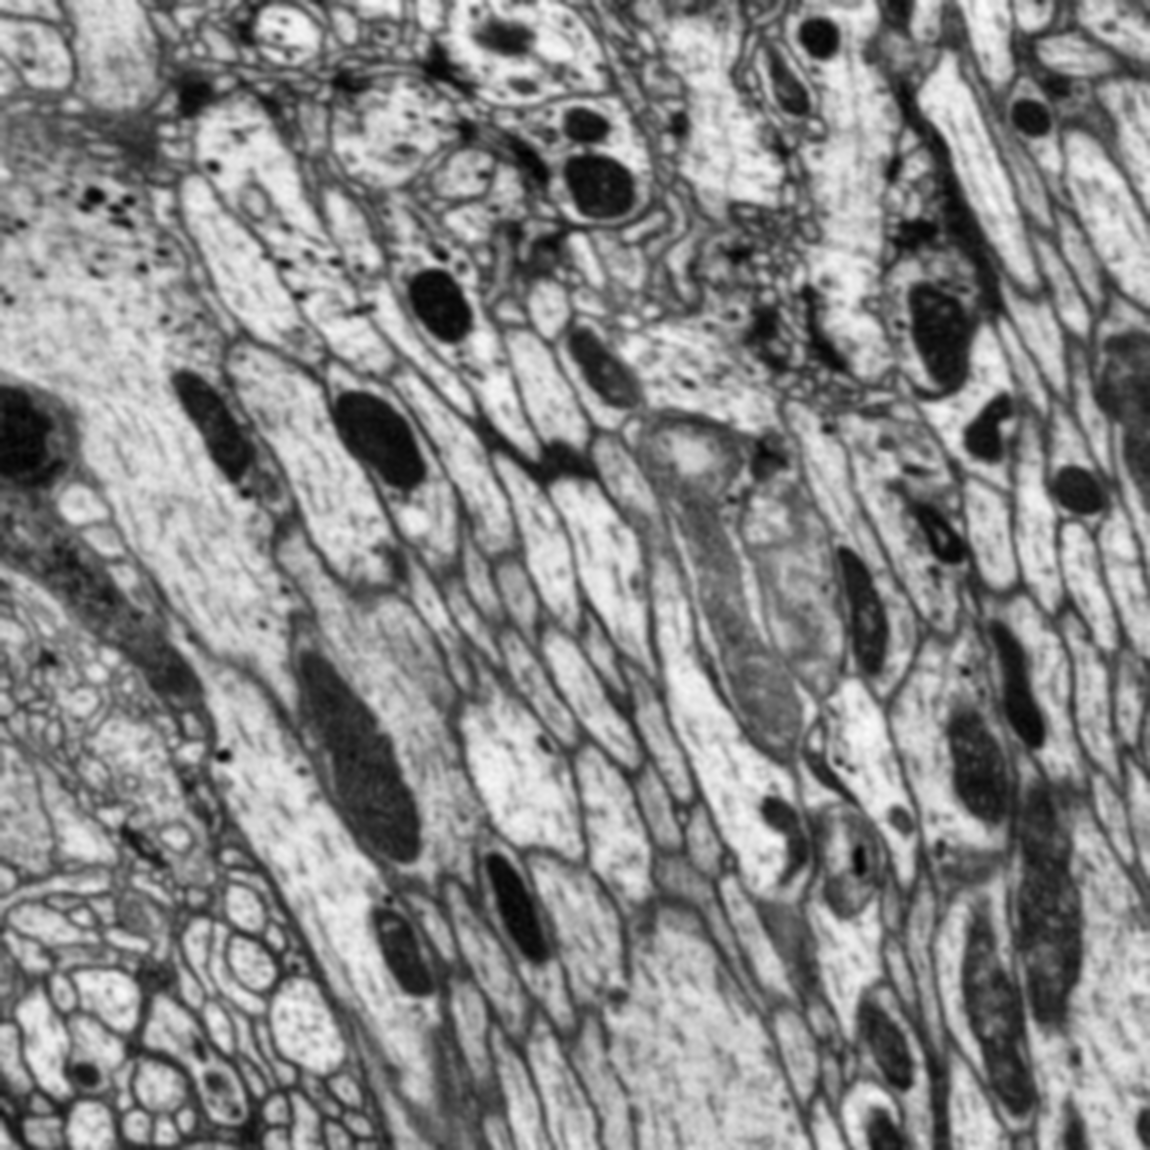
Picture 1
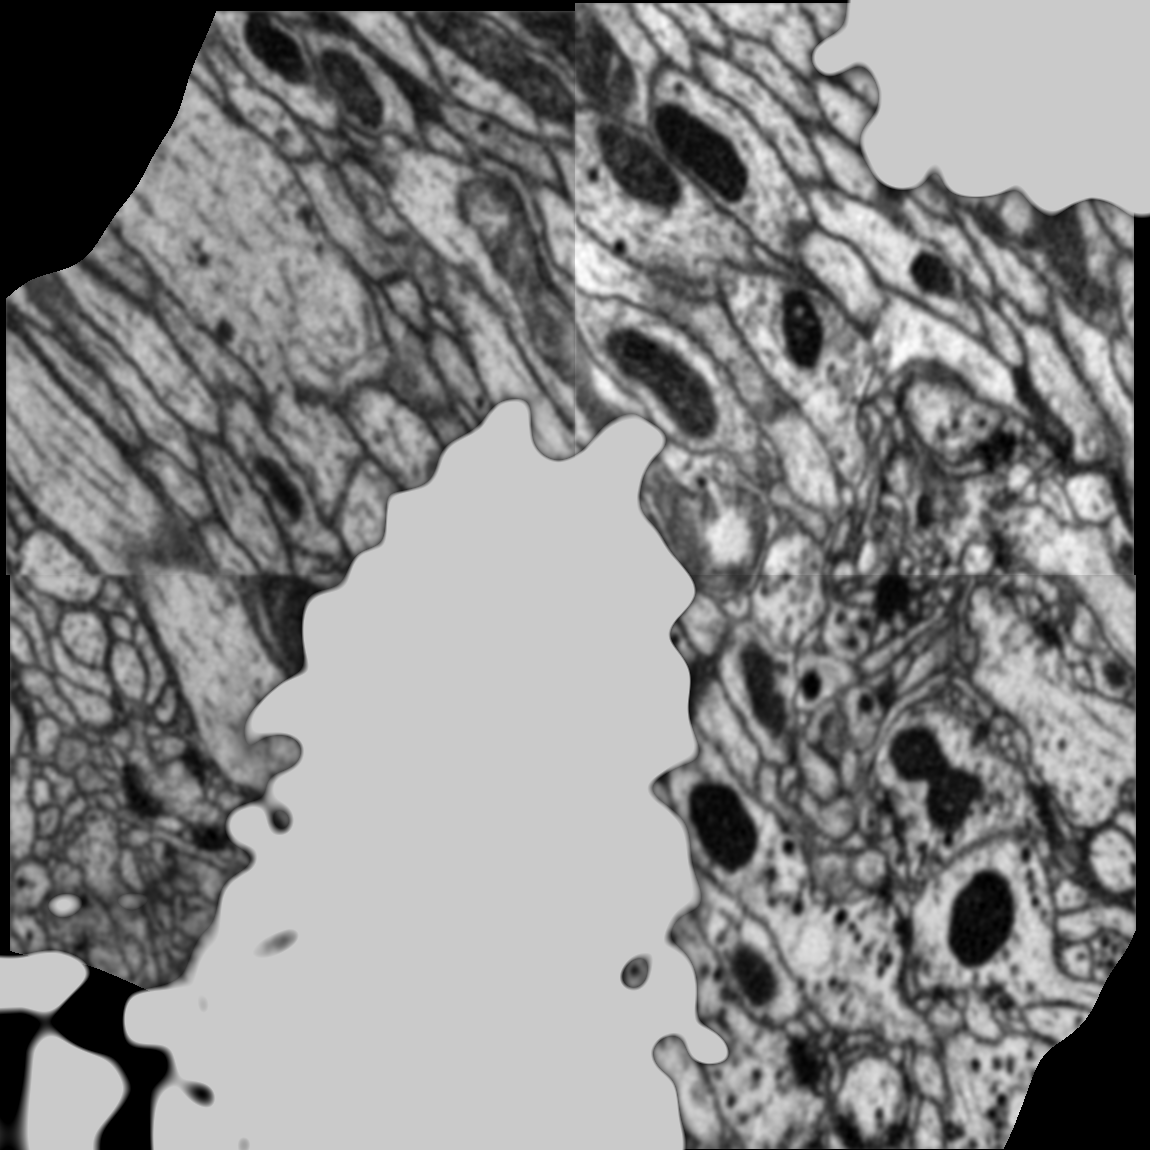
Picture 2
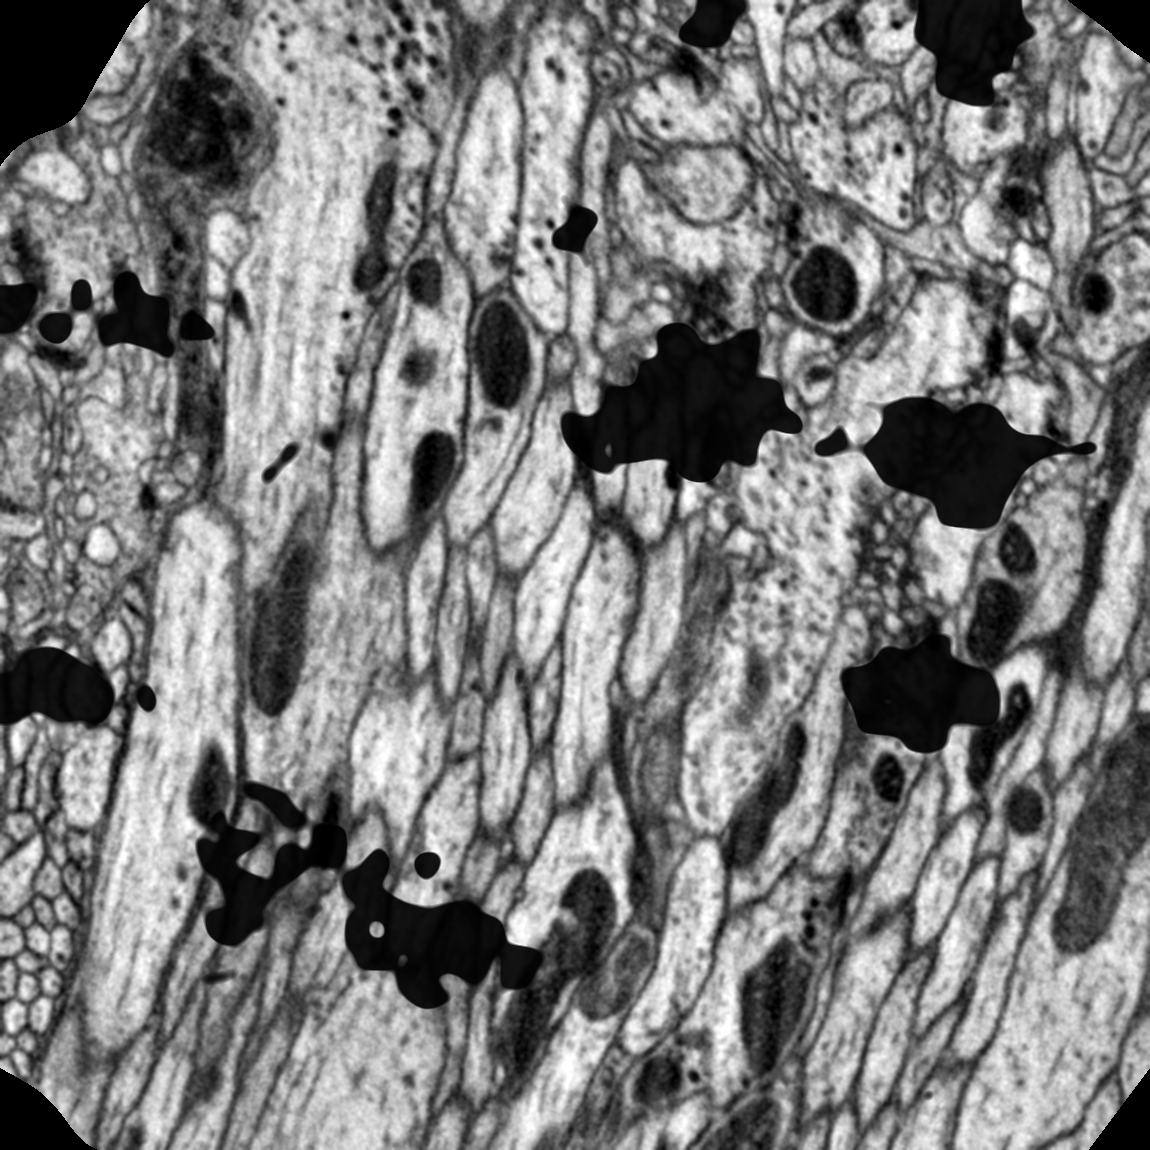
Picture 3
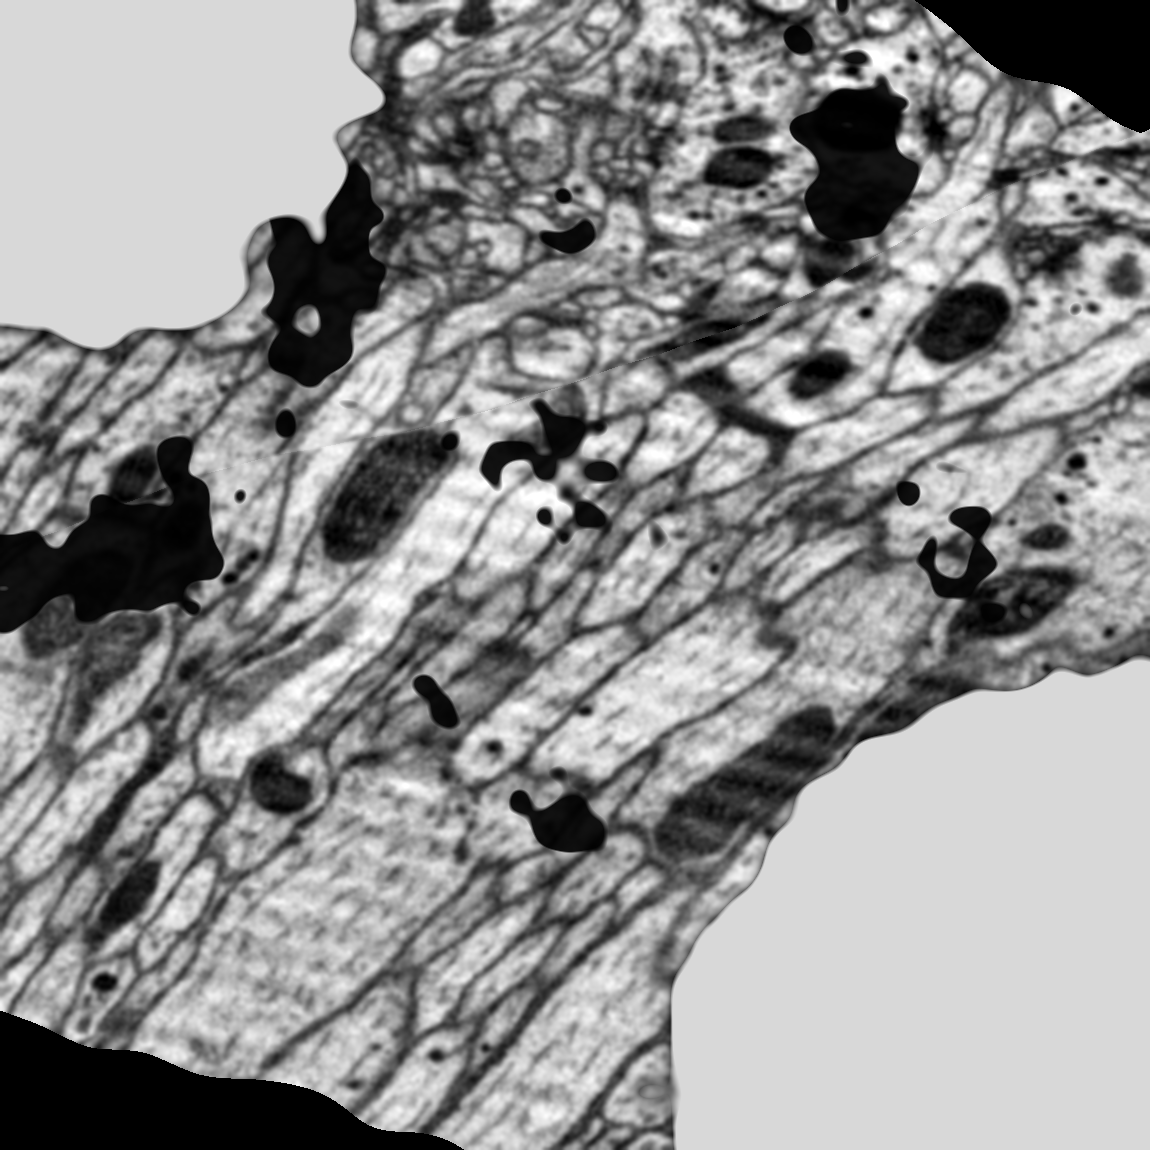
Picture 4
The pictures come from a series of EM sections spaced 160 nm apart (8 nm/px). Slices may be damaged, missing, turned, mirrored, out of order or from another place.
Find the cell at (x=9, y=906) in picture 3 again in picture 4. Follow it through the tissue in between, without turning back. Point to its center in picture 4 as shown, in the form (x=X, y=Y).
(x=649, y=1148)

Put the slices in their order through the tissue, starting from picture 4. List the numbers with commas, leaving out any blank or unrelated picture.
4, 2, 1, 3

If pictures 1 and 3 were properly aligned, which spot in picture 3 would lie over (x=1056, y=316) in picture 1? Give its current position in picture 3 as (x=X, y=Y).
(x=1115, y=658)

